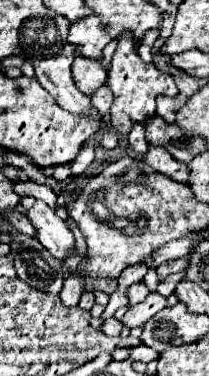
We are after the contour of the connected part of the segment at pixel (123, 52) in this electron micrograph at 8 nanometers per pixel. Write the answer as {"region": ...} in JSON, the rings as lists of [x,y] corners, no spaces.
{"region":[[[125,31],[119,37],[117,51],[115,51],[115,55],[109,63],[109,71],[107,71],[107,85],[115,95],[111,111],[109,111],[109,119],[111,119],[113,129],[117,129],[119,133],[129,133],[135,121],[143,123],[145,117],[155,115],[155,97],[157,95],[169,95],[169,97],[177,95],[177,87],[175,87],[173,77],[169,73],[159,71],[153,63],[145,63],[137,55],[135,45],[137,45],[137,41],[135,41],[133,33]]]}

